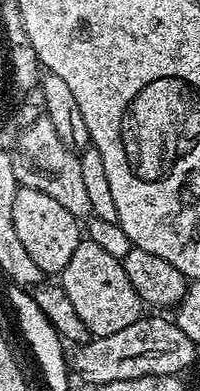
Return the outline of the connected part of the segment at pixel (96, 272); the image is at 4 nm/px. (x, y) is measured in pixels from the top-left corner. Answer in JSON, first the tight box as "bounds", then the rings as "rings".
{"bounds":[61,240,144,338],"rings":[[[80,240],[77,251],[73,251],[69,263],[65,263],[61,284],[92,338],[116,334],[144,316],[143,300],[133,291],[133,283],[129,283],[122,261],[113,259],[113,255],[108,255],[92,241]]]}

